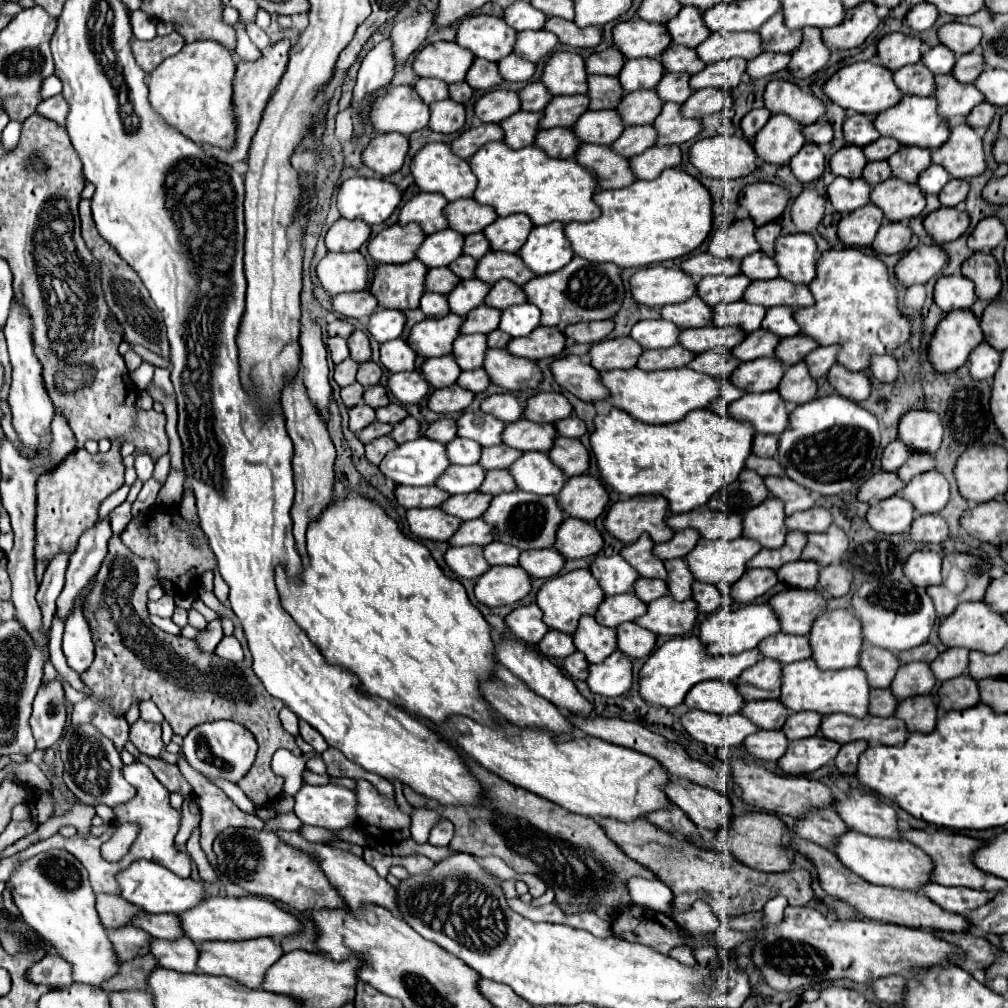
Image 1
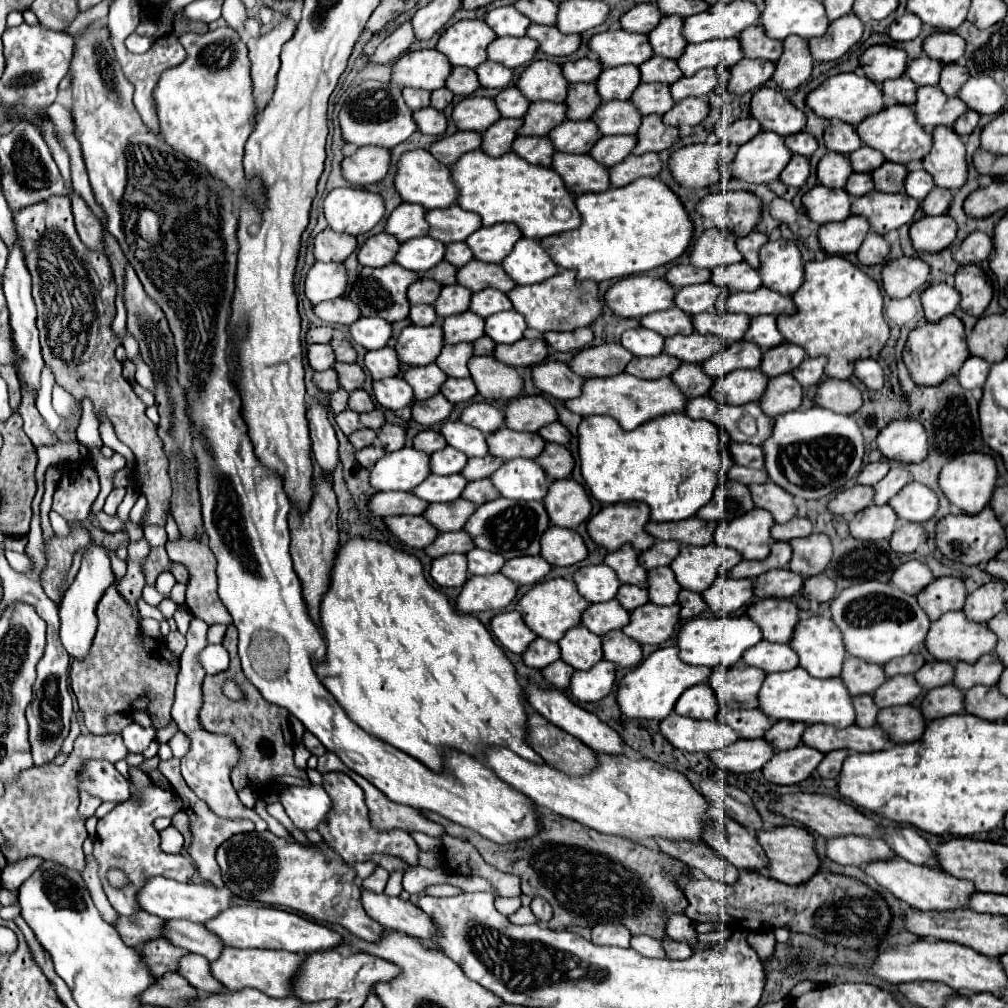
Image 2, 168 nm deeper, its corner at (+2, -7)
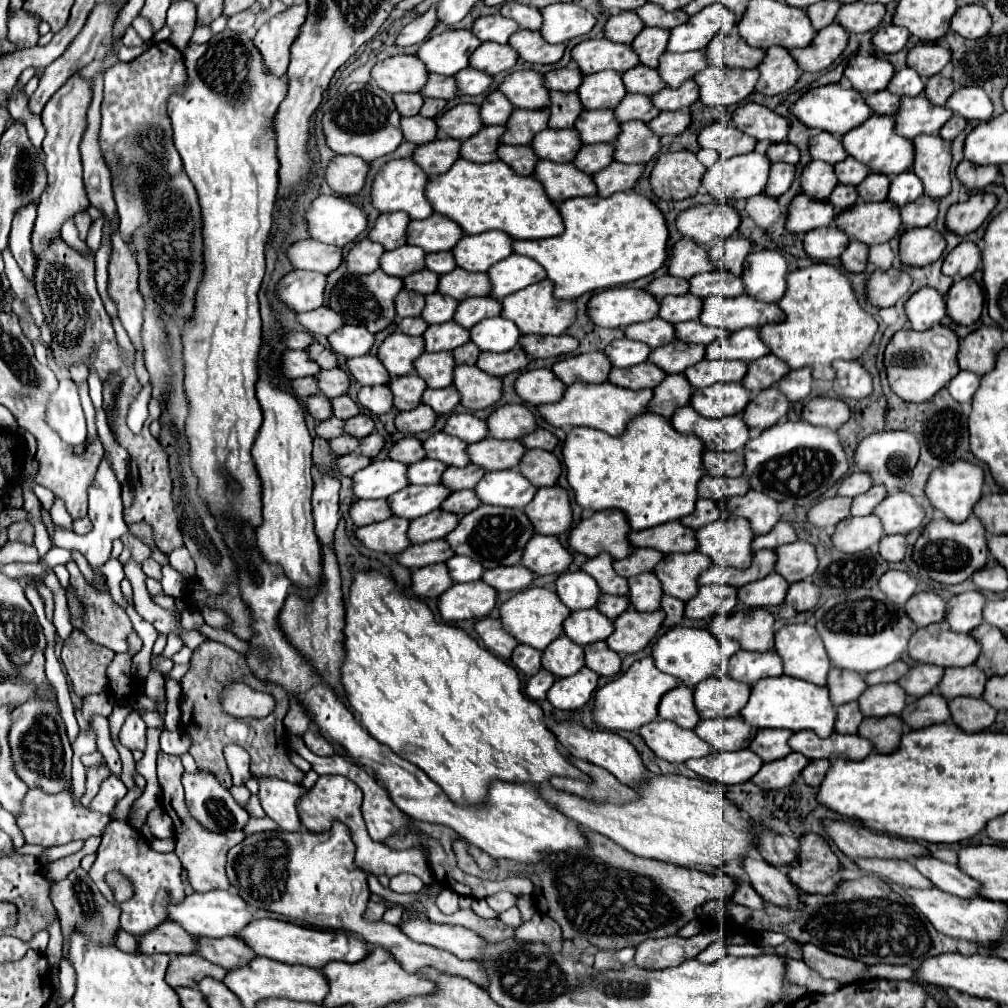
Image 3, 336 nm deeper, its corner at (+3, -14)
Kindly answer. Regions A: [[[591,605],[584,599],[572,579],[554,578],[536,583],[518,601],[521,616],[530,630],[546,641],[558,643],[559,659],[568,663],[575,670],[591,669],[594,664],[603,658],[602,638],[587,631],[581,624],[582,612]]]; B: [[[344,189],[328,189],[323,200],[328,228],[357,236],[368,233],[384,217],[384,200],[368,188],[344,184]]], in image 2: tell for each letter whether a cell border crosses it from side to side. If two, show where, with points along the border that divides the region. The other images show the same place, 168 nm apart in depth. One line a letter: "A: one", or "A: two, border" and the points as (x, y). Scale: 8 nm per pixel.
A: two, border (580, 624), (572, 626), (556, 641)
B: one

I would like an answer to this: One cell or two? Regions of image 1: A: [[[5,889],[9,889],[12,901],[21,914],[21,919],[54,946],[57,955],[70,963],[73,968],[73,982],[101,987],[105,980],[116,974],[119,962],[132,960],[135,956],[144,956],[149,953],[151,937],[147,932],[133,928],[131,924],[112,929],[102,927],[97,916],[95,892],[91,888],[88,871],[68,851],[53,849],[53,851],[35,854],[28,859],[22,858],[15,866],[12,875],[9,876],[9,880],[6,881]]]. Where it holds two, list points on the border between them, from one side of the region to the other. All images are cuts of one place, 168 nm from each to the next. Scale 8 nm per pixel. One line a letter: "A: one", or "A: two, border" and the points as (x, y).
A: two, border (106, 929), (110, 945), (119, 961)

